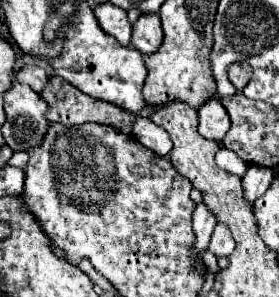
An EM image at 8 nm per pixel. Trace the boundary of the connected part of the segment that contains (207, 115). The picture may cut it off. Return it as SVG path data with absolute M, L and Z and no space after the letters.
M219 99L207 101L199 109L199 133L205 139L221 141L225 137L225 133L229 131L229 127L231 127L229 115L227 115L225 107L219 103Z

